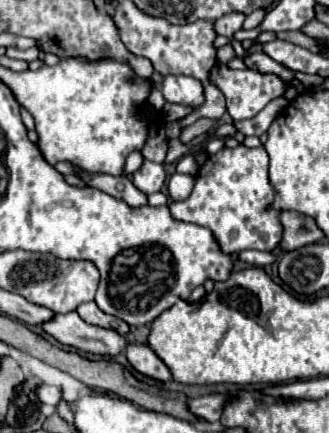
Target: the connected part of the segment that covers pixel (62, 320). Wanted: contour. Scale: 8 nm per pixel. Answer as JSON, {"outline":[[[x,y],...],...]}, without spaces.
{"outline":[[[66,313],[66,315],[56,315],[56,319],[48,321],[42,325],[42,329],[56,337],[62,345],[74,347],[84,353],[94,353],[94,355],[110,355],[116,357],[126,351],[130,345],[128,335],[120,335],[112,329],[96,327],[80,319],[78,313]]]}

